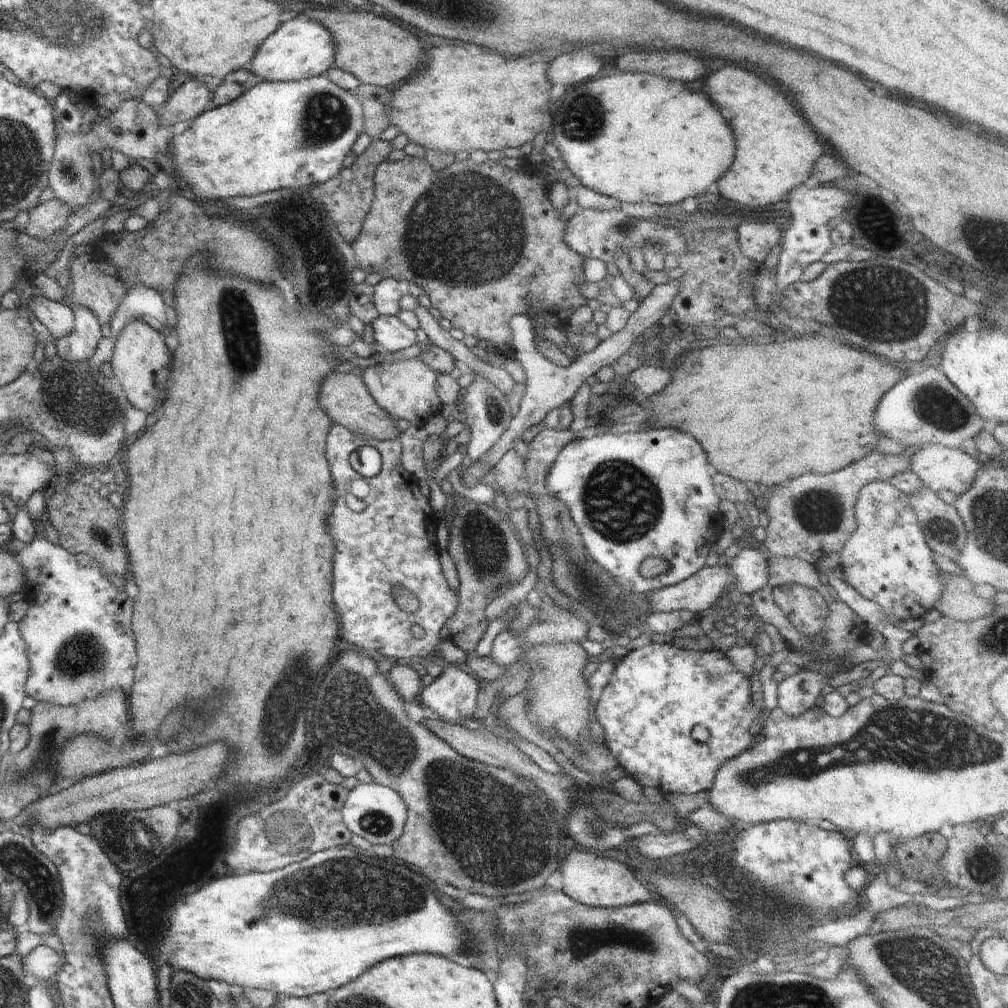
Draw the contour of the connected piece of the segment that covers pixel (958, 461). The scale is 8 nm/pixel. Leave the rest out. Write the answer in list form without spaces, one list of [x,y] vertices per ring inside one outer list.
[[[936,443],[923,444],[920,450],[910,454],[910,470],[934,492],[947,490],[958,496],[964,494],[980,467],[966,451]]]

